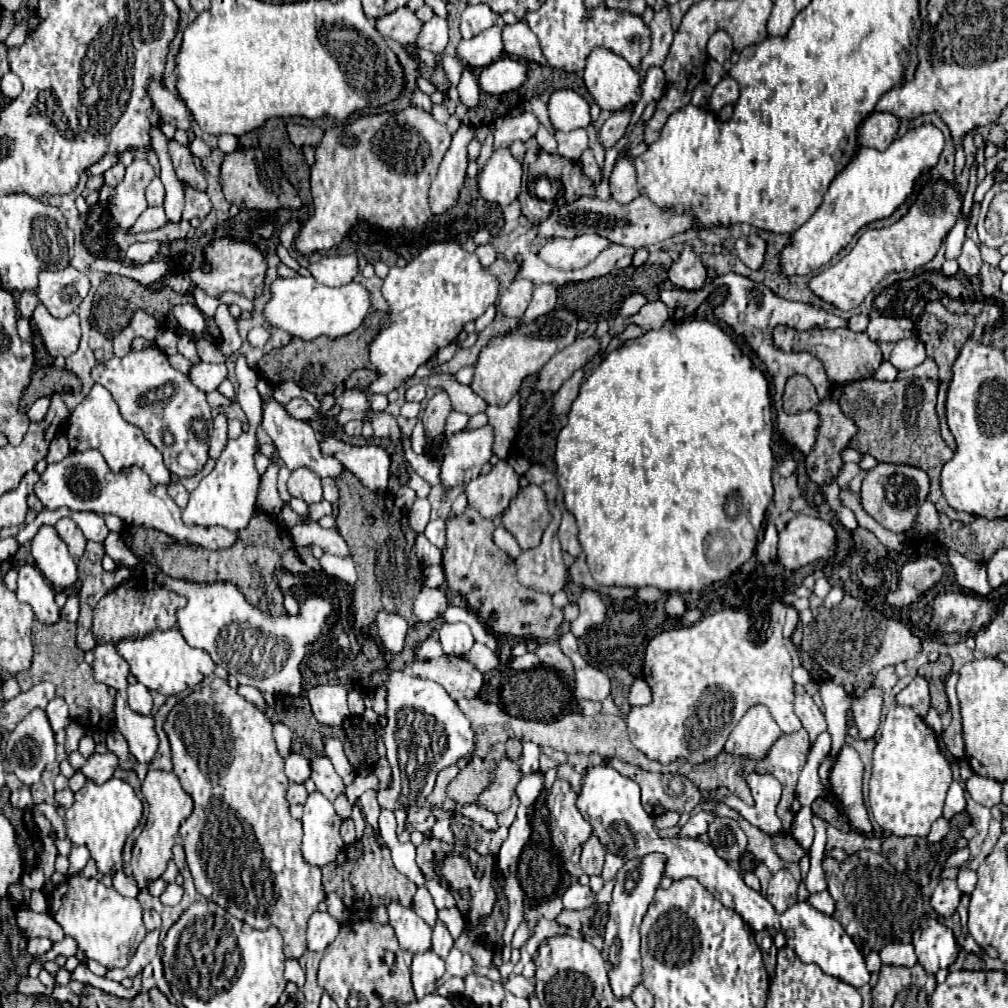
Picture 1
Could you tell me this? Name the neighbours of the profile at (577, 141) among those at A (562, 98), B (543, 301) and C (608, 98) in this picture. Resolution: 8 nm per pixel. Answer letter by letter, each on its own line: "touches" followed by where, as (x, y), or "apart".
A: touches (570, 130)
B: apart
C: apart

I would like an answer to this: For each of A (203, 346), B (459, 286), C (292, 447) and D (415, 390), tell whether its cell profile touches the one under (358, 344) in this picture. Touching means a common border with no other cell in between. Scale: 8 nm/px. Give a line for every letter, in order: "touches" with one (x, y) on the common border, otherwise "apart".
A: apart
B: touches (368, 349)
C: touches (267, 380)
D: apart

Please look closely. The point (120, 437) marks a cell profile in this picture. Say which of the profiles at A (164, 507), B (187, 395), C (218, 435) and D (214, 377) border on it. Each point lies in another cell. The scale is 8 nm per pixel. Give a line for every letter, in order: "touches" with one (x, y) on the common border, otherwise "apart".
A: touches (122, 468)
B: touches (135, 425)
C: apart
D: apart

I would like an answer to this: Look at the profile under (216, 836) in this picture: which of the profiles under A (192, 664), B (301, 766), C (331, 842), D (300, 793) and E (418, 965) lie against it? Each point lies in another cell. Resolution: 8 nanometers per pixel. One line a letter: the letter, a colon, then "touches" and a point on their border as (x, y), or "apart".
A: touches (202, 682)
B: touches (284, 772)
C: touches (301, 849)
D: touches (285, 795)
E: apart

